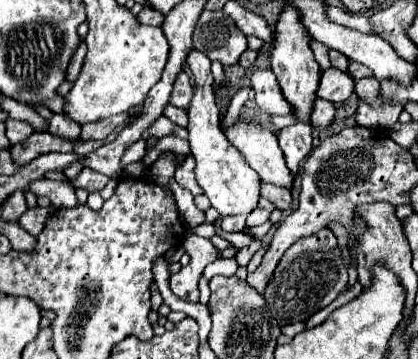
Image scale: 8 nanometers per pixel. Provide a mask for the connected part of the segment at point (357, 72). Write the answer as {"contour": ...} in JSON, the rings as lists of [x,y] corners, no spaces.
{"contour":[[[348,60],[348,74],[350,74],[354,80],[360,80],[360,78],[364,78],[364,76],[370,76],[372,72],[370,72],[366,66],[356,64],[354,60]]]}

